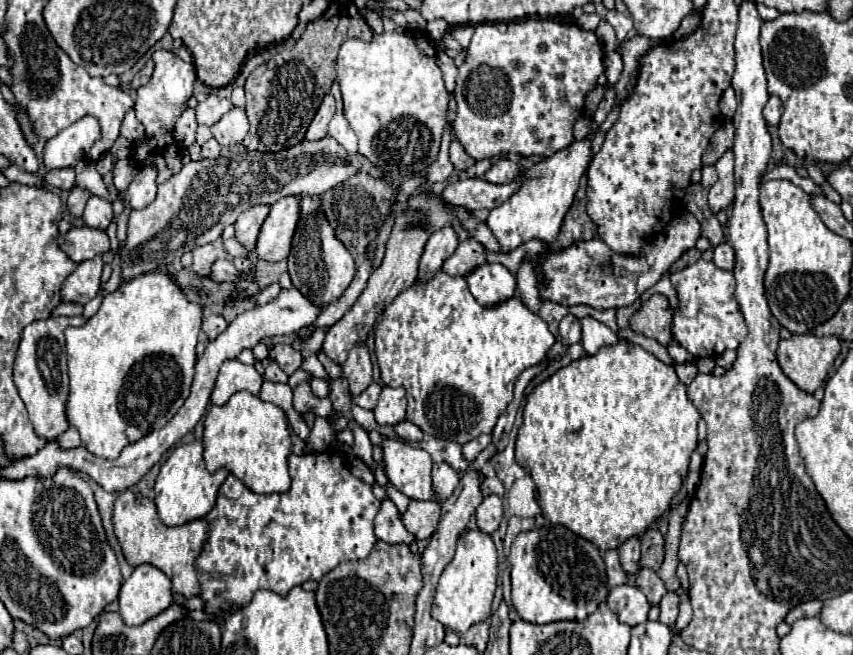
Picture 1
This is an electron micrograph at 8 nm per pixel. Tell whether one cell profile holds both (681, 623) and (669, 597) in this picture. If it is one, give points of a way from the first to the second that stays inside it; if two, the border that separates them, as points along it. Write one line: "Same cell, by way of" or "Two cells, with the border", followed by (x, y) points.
Two cells, with the border (672, 628), (679, 616), (679, 607), (682, 594)

